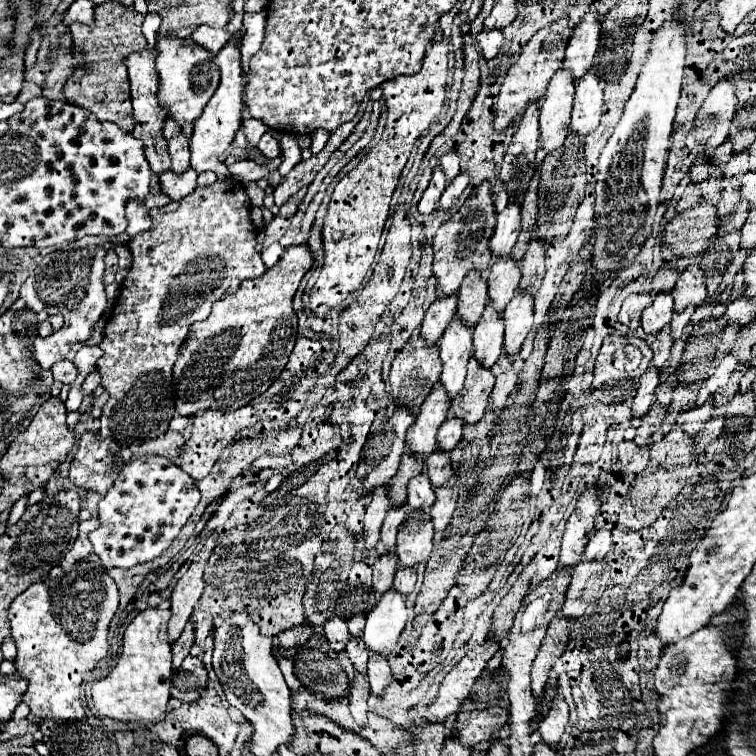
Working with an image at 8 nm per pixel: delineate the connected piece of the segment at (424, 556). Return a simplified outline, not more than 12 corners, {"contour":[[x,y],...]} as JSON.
{"contour":[[405,519],[397,533],[401,567],[425,563],[433,549],[429,519]]}

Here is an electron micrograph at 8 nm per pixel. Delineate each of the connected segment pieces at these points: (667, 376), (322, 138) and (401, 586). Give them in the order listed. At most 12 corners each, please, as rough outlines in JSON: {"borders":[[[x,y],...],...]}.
{"borders":[[[725,315],[691,321],[671,347],[655,397],[695,403],[733,351]],[[315,131],[311,135],[311,153],[317,155],[325,143],[329,133]],[[397,569],[393,589],[409,595],[415,589],[413,569]]]}

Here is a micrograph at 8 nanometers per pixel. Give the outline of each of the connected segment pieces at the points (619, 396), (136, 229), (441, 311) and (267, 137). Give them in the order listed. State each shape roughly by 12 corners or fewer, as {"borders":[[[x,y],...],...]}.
{"borders":[[[609,335],[591,395],[603,405],[633,399],[651,365],[643,339]],[[131,201],[127,207],[127,235],[133,237],[151,227],[145,205]],[[439,297],[425,313],[421,337],[437,345],[455,317],[455,297]],[[271,131],[261,137],[257,149],[267,159],[279,157],[277,135]]]}

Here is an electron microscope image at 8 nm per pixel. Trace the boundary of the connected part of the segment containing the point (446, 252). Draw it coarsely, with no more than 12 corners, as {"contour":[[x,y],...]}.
{"contour":[[489,183],[475,189],[433,237],[433,277],[457,293],[491,265]]}

